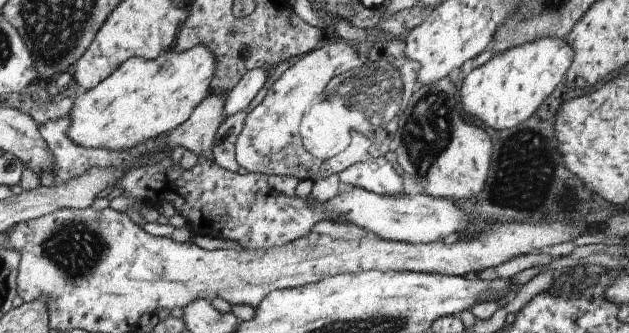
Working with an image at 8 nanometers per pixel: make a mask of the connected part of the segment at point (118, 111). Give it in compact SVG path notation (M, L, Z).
M202 45L192 47L192 49L182 52L175 51L174 48L168 51L162 51L162 55L160 55L158 59L150 60L138 57L128 59L128 61L122 63L121 67L118 67L117 71L114 71L107 79L98 83L96 87L78 93L72 106L67 108L68 117L70 117L68 125L70 125L70 127L67 128L66 133L71 141L74 141L74 143L80 145L82 148L104 147L104 149L108 151L130 151L134 149L134 147L138 147L138 143L146 143L148 139L156 139L158 135L173 131L176 127L185 123L190 118L190 115L192 115L192 111L194 111L194 109L196 109L196 107L198 107L198 105L200 105L200 103L211 93L210 85L214 78L214 71L216 71L216 57L214 57L214 53L212 53L208 47L202 47Z

